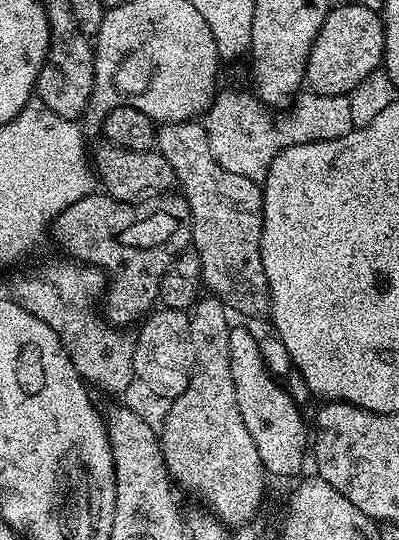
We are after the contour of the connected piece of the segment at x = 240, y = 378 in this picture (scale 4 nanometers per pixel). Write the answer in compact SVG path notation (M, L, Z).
M233 327L230 331L230 375L234 379L234 395L238 395L238 411L242 411L242 423L258 447L258 459L262 459L265 474L276 477L292 477L304 465L304 448L310 445L310 429L304 426L304 417L296 401L268 374L268 365L260 354L260 345L248 329Z

